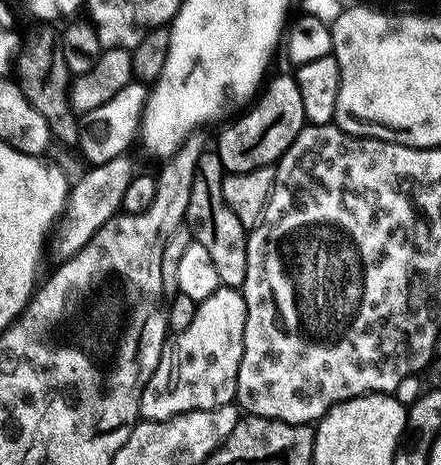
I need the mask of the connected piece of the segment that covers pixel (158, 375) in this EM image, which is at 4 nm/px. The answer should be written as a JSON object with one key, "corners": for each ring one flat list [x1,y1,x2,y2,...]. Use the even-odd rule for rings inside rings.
{"corners":[[220,286,213,294,206,296,206,300,197,302,196,306,197,311,194,312,194,320,187,325,186,330,173,333,170,340,164,343,164,351,158,360,158,368,154,368,154,376,150,376,150,380,142,392,142,400,140,401,141,419,149,422,161,422,162,420,170,420,176,414,185,414,191,410,209,410,210,408,227,406,235,399,236,385,238,384,238,364,242,364,242,348,244,347,244,333,246,332,246,300,244,295,237,287]]}

